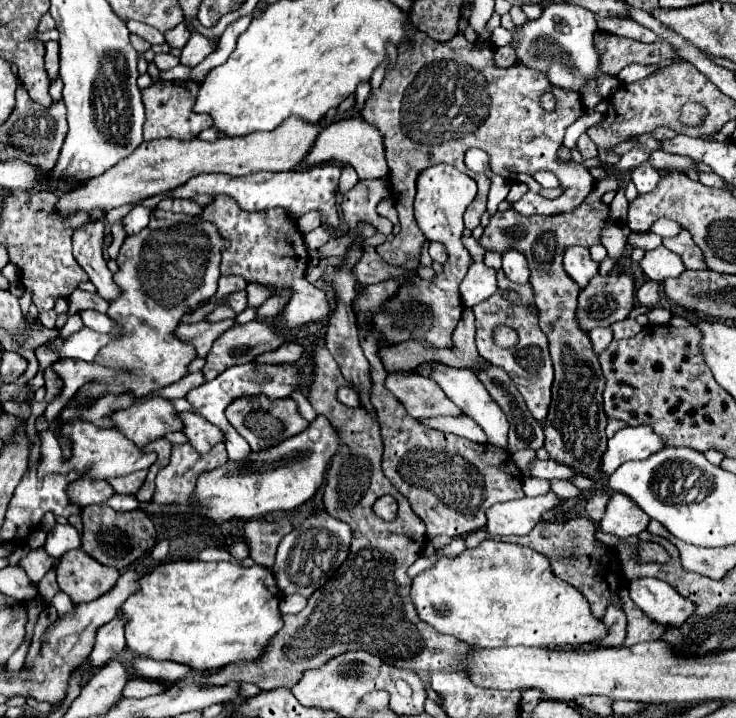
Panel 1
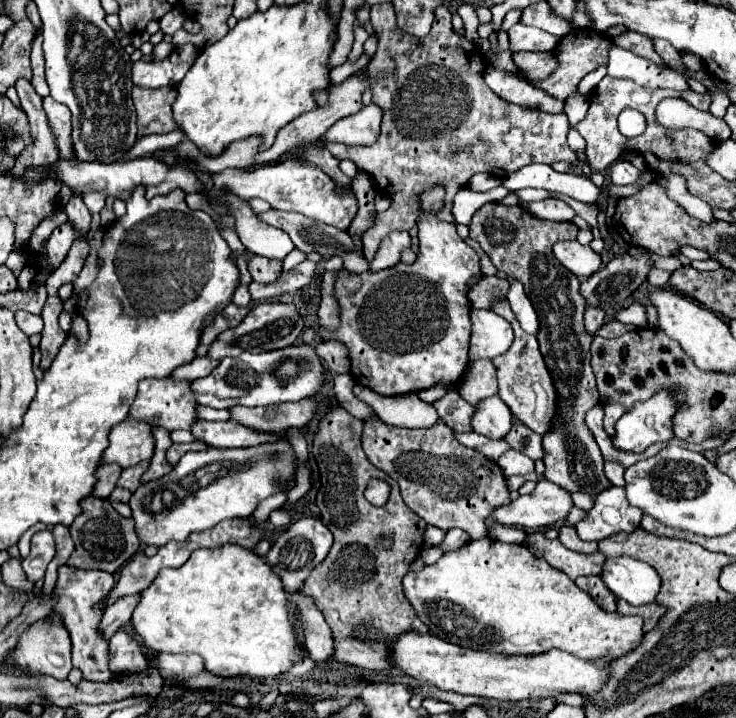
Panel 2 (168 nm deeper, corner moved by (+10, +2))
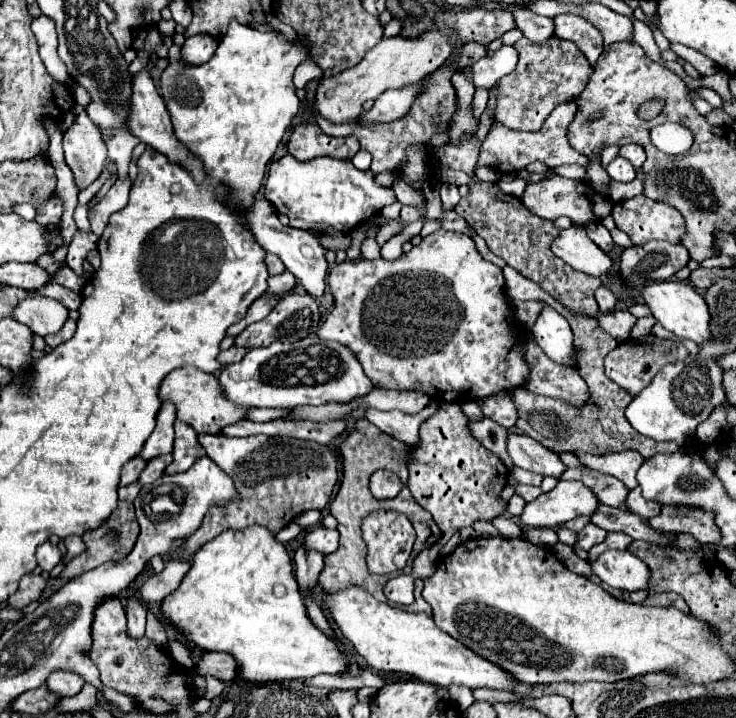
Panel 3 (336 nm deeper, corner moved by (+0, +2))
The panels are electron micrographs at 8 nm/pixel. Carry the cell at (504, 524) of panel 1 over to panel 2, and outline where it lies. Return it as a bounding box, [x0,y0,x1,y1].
[491,480,573,530]

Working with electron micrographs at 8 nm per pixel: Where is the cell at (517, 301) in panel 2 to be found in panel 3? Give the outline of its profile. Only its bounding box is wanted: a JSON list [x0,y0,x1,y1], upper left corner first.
[531,306,573,366]

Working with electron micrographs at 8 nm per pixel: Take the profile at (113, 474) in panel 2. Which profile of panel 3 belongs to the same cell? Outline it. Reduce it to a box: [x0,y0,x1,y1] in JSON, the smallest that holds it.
[121,456,147,486]

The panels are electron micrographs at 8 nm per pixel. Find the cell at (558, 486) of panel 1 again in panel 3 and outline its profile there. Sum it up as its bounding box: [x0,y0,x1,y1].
[591,504,675,548]

